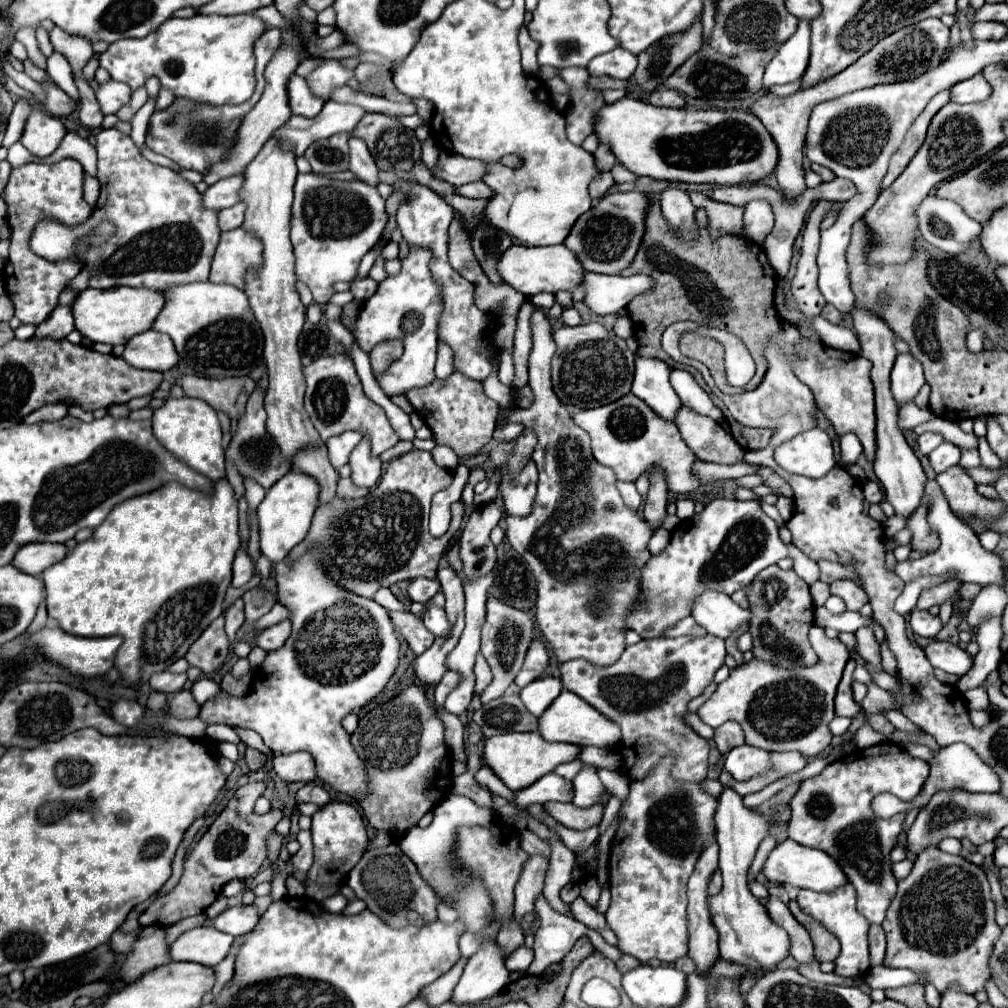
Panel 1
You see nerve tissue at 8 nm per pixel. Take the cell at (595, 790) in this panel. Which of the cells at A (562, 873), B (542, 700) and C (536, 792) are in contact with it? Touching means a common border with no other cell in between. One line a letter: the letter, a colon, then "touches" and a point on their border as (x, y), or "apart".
A: apart
B: apart
C: touches (573, 792)

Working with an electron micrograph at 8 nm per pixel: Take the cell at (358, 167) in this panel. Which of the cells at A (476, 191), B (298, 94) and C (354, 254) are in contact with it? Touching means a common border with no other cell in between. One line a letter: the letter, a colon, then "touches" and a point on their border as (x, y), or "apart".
A: apart
B: apart
C: touches (365, 182)

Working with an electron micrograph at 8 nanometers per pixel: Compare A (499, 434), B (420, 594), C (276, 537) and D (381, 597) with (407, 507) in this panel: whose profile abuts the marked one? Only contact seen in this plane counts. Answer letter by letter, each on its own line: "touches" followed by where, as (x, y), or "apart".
A: apart
B: touches (423, 576)
C: touches (307, 532)
D: touches (379, 588)

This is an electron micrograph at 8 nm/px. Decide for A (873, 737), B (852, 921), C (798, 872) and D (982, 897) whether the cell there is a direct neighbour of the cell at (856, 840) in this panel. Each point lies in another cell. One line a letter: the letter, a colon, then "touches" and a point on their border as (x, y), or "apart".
A: touches (872, 745)
B: touches (856, 903)
C: touches (825, 853)
D: touches (889, 902)

